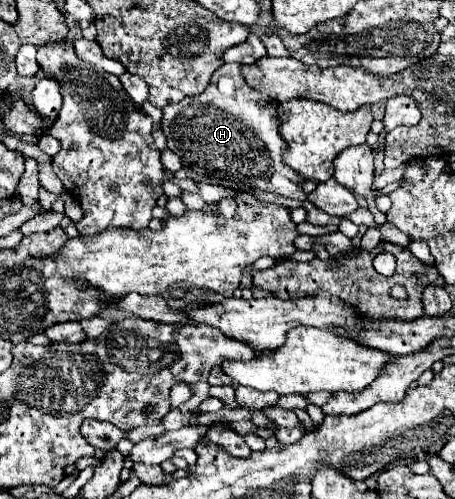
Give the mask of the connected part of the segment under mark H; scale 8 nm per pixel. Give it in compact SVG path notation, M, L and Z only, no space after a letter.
M239 63L221 65L211 75L203 93L161 109L161 131L167 139L167 147L181 157L191 179L227 179L303 203L307 195L301 189L301 177L281 161L285 141L281 141L279 135L277 101L249 89L239 69Z

